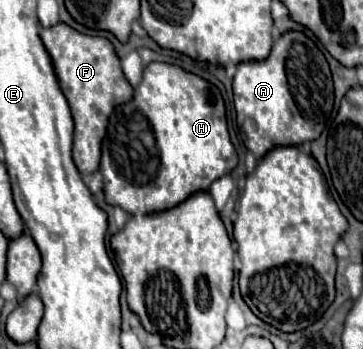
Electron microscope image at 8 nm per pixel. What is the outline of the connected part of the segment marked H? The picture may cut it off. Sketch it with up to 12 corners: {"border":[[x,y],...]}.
{"border":[[151,63],[103,139],[105,199],[177,207],[237,167],[217,87]]}

